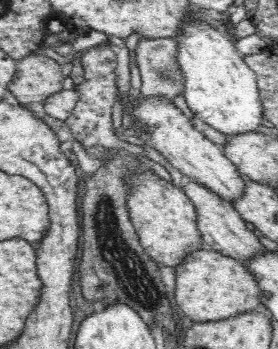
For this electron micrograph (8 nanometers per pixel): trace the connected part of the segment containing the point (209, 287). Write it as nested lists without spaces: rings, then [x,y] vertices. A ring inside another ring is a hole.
[[[209,247],[192,251],[174,267],[176,287],[173,296],[179,309],[193,322],[219,321],[249,310],[262,309],[261,290],[243,263]]]

